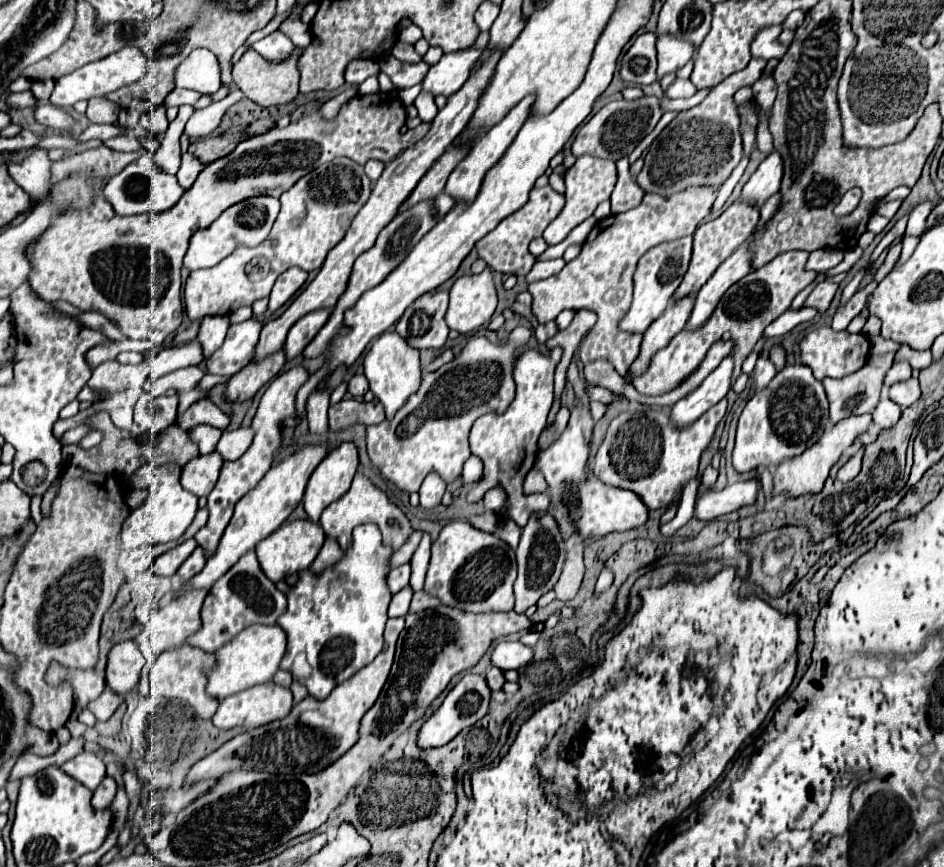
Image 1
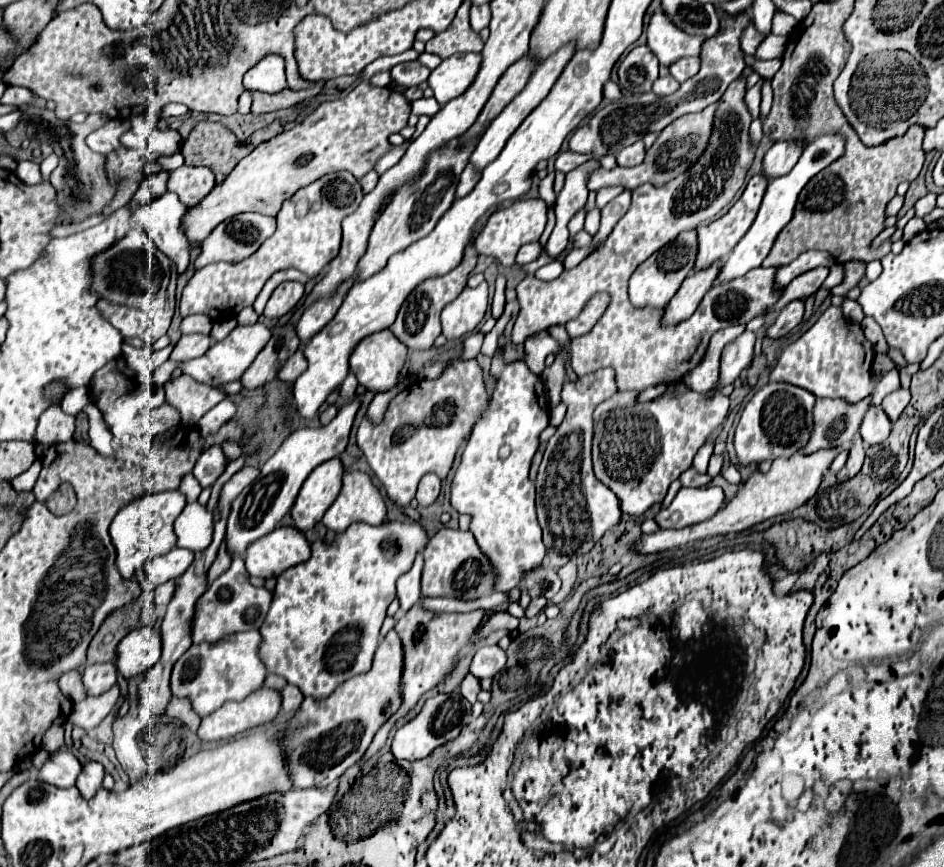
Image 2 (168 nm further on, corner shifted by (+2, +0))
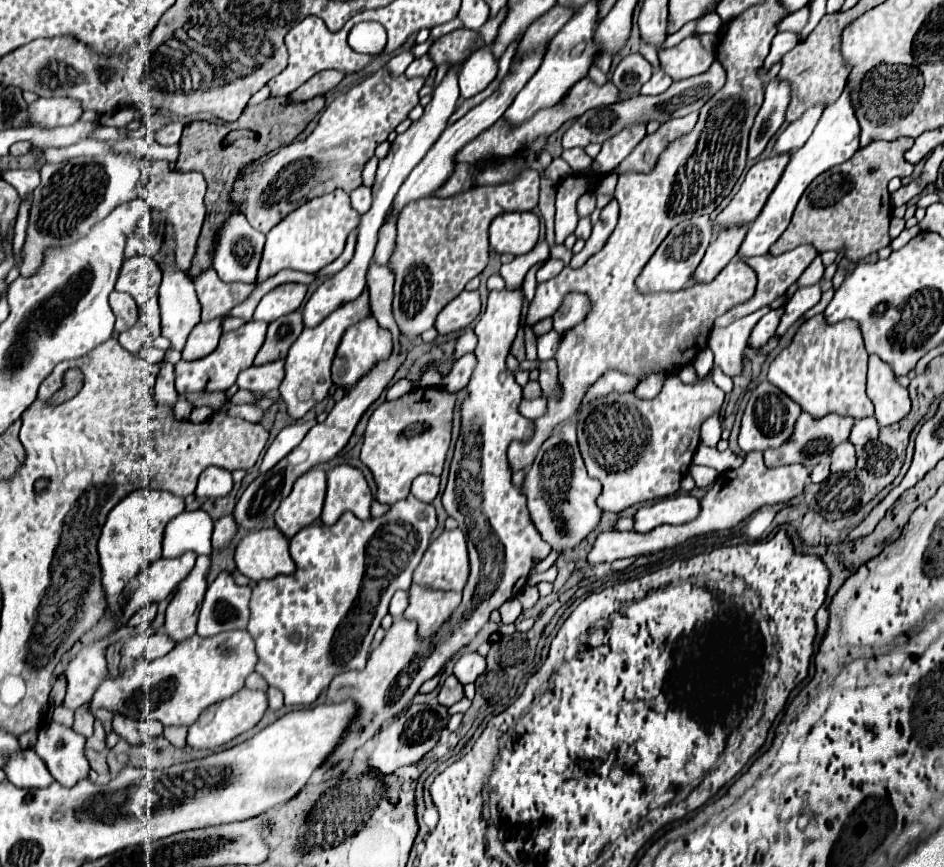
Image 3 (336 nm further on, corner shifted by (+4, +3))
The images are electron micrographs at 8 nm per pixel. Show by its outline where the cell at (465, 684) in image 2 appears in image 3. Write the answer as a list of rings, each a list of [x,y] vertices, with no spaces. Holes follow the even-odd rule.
[[[449,676],[439,692],[439,704],[443,706],[453,706],[455,702],[463,700],[465,698],[465,690],[463,690],[463,684],[459,684],[459,680],[455,676]]]

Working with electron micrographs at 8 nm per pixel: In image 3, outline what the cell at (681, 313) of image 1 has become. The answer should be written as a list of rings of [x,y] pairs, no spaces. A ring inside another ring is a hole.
[[[731,228],[725,232],[719,232],[715,236],[715,240],[709,244],[701,264],[697,266],[697,270],[693,272],[693,282],[695,284],[705,284],[705,282],[713,282],[717,278],[717,274],[731,262],[731,258],[737,254],[743,238],[747,234],[747,228]]]

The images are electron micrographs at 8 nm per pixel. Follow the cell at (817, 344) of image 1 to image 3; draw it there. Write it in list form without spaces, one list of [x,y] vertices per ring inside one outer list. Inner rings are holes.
[[[825,314],[809,318],[795,334],[795,338],[769,366],[769,382],[789,394],[805,412],[821,418],[835,412],[839,416],[865,418],[873,416],[873,402],[865,392],[867,350],[861,328],[853,320],[829,324]]]

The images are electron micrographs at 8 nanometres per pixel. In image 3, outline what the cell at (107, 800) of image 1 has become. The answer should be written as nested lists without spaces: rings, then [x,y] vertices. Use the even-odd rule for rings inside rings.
[[[49,722],[39,730],[33,750],[45,760],[53,778],[63,786],[75,786],[89,776],[89,762],[83,754],[85,738],[71,728]]]

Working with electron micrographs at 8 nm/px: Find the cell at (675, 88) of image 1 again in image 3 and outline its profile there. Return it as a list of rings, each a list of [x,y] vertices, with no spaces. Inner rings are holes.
[[[657,70],[657,72],[653,72],[651,80],[641,88],[641,94],[661,94],[661,92],[665,92],[671,84],[673,84],[671,76],[667,76],[663,70]]]

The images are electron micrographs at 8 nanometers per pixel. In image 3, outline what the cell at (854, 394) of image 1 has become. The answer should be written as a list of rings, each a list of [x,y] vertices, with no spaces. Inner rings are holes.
[[[803,412],[797,420],[797,426],[793,430],[793,438],[785,442],[785,446],[779,446],[777,450],[767,450],[765,452],[765,464],[769,468],[773,466],[783,466],[783,464],[805,464],[805,466],[817,466],[819,462],[827,462],[831,458],[833,448],[843,444],[849,438],[849,432],[853,428],[853,418],[843,418],[837,414],[825,414],[823,418],[813,418],[811,414]]]

